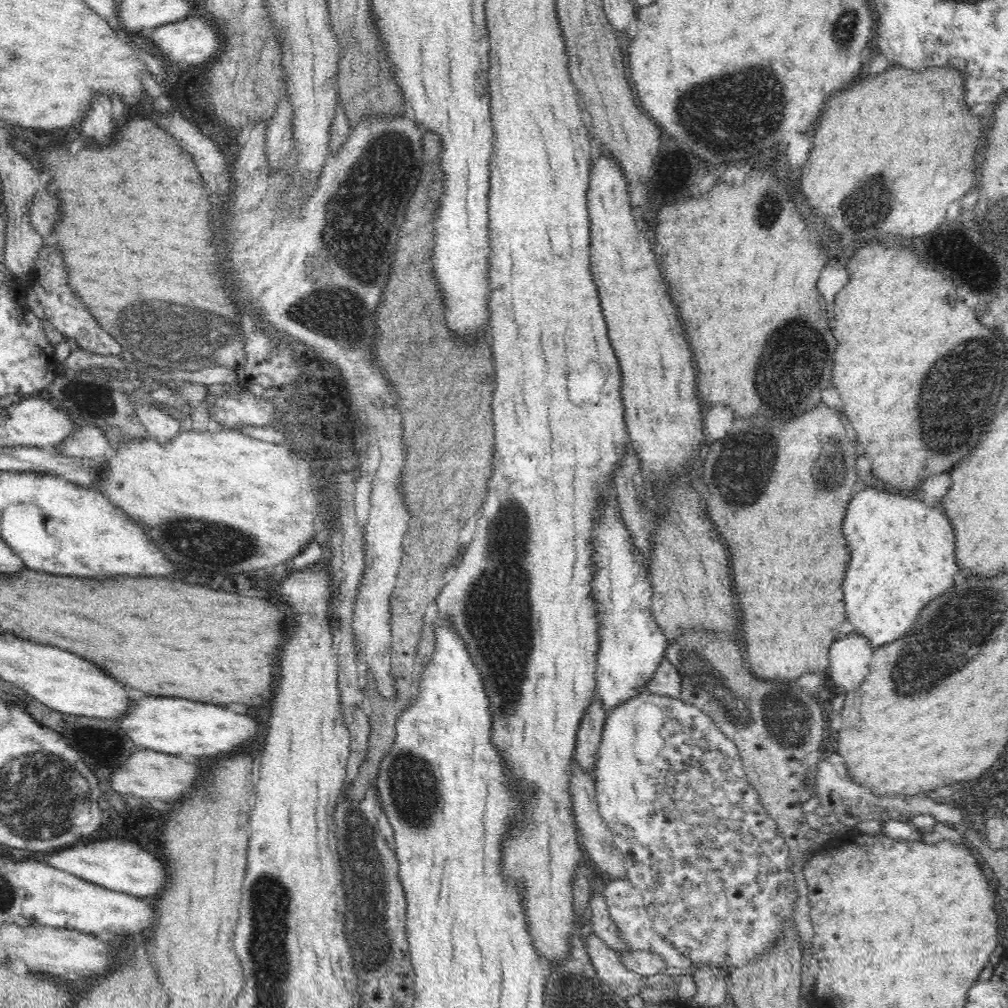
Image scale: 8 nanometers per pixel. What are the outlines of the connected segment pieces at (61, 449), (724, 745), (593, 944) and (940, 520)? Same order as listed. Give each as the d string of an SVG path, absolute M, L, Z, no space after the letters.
M86 425L79 427L73 435L62 440L53 450L64 456L102 460L110 447L113 447L112 443L101 428Z
M648 689L640 691L639 695L607 712L593 777L600 816L613 832L615 846L625 860L626 877L641 892L652 917L654 930L662 939L671 942L682 955L690 957L695 966L710 964L718 968L737 967L751 963L752 959L760 959L758 956L766 956L787 929L785 922L788 919L794 922L794 900L797 895L794 890L794 874L790 871L792 865L788 861L790 852L784 838L777 831L777 822L768 816L766 809L760 804L761 800L758 800L755 788L746 780L742 759L734 741L726 738L710 716L680 698L656 695Z
M591 929L584 932L583 940L585 949L590 956L597 975L602 981L610 985L614 994L623 997L636 996L642 992L646 984L646 976L636 974L628 970L615 953L600 937Z
M881 484L877 487L870 486L870 488L858 492L858 494L852 498L852 502L848 504L846 516L844 516L844 524L842 524L842 534L844 534L844 538L846 538L846 542L848 542L848 546L850 546L850 556L852 556L852 558L850 558L848 572L846 572L846 578L844 578L844 586L842 586L842 590L844 590L844 602L846 602L846 618L852 622L854 630L856 630L858 634L862 634L862 636L868 638L872 646L878 647L894 642L894 640L900 640L902 634L906 634L906 632L916 624L918 614L922 612L922 608L924 608L930 600L938 598L940 594L944 594L944 592L952 586L952 580L954 580L954 574L958 572L958 566L956 566L956 556L954 556L954 550L956 550L956 548L954 548L954 530L952 530L952 526L950 526L950 522L948 522L946 516L947 515L940 510L940 504L938 504L936 508L932 508L932 506L926 508L918 498L914 498L914 491L911 493L895 492Z

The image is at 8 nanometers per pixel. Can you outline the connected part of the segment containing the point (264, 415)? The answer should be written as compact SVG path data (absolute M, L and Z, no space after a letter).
M246 391L236 396L218 396L212 407L208 406L209 416L219 424L227 424L230 429L246 426L270 426L274 422L276 406L270 400L256 397Z

